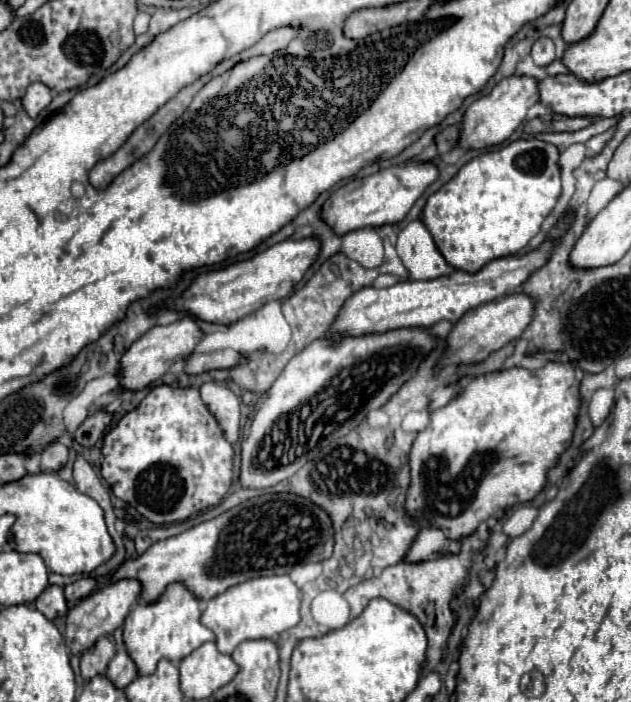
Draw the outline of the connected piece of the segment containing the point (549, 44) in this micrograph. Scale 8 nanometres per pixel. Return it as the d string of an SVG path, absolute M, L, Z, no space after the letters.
M540 37L532 47L532 59L540 67L550 65L554 61L554 41L550 37Z

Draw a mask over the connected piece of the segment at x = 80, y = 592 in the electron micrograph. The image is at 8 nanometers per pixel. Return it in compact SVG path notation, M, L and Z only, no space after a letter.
M78 579L78 581L70 583L70 585L66 585L66 587L64 587L66 601L68 601L68 603L80 601L82 597L86 597L86 595L90 595L90 593L92 593L94 585L96 585L96 583L94 583L94 579Z

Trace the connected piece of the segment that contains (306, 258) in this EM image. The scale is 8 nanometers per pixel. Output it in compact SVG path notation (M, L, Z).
M312 235L304 239L286 239L282 243L272 245L266 251L256 253L252 259L238 261L218 271L200 273L180 299L168 301L166 305L176 307L178 311L188 311L202 321L230 325L254 313L258 307L262 307L272 299L288 297L296 287L296 283L300 283L304 273L312 267L316 257L318 257L318 237Z

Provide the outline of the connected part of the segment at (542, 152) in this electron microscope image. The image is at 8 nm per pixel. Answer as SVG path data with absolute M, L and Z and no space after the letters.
M518 139L496 151L482 153L466 163L456 177L432 193L422 211L422 223L430 229L438 251L454 269L476 273L488 261L520 253L526 249L530 239L540 233L544 219L552 213L560 197L560 167L558 149L540 139Z

